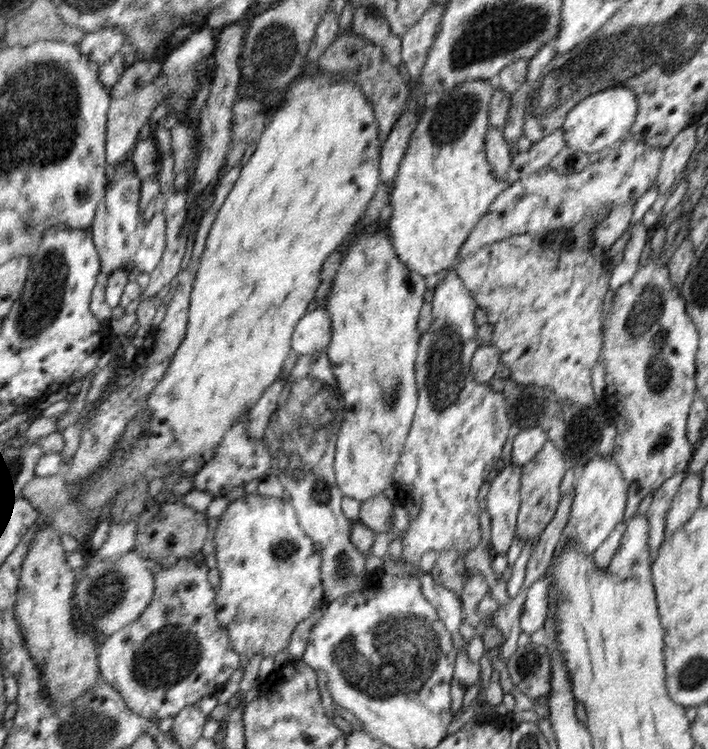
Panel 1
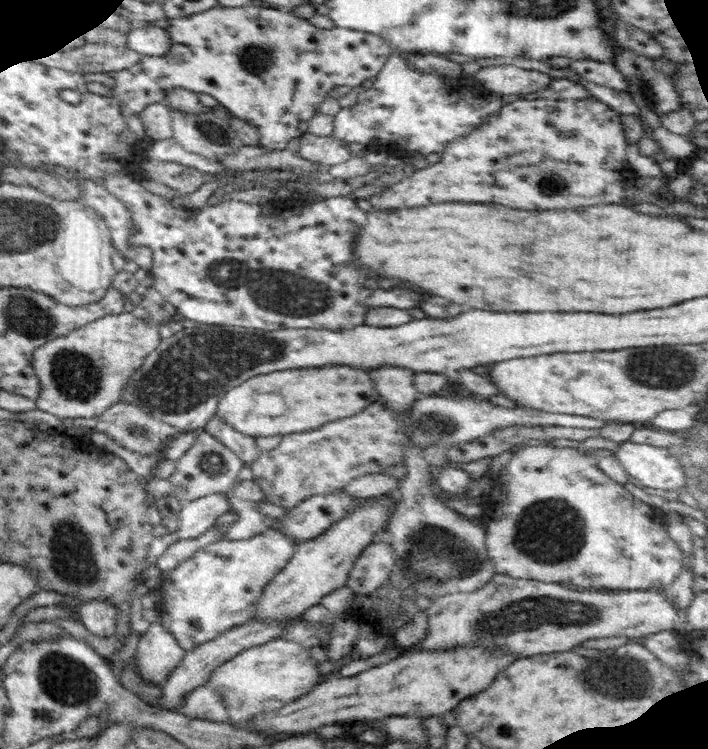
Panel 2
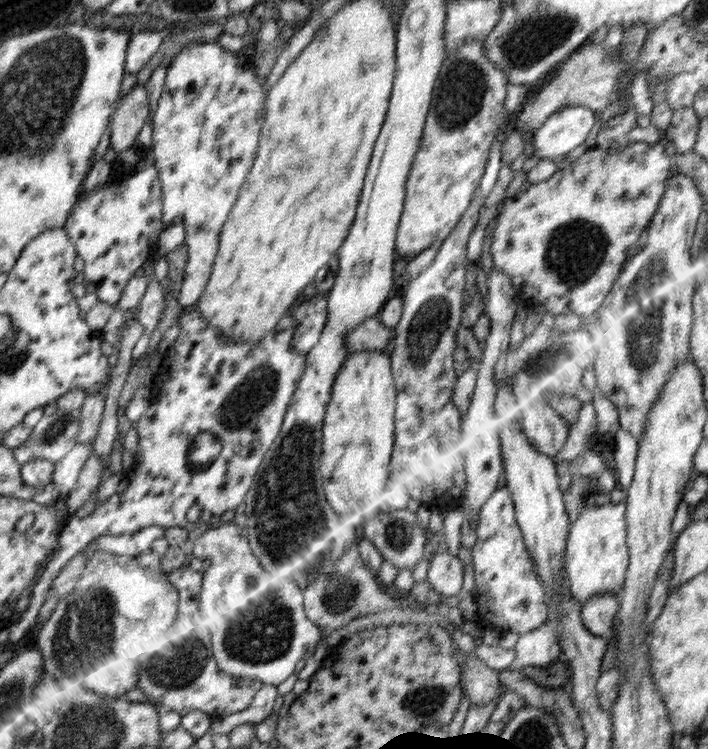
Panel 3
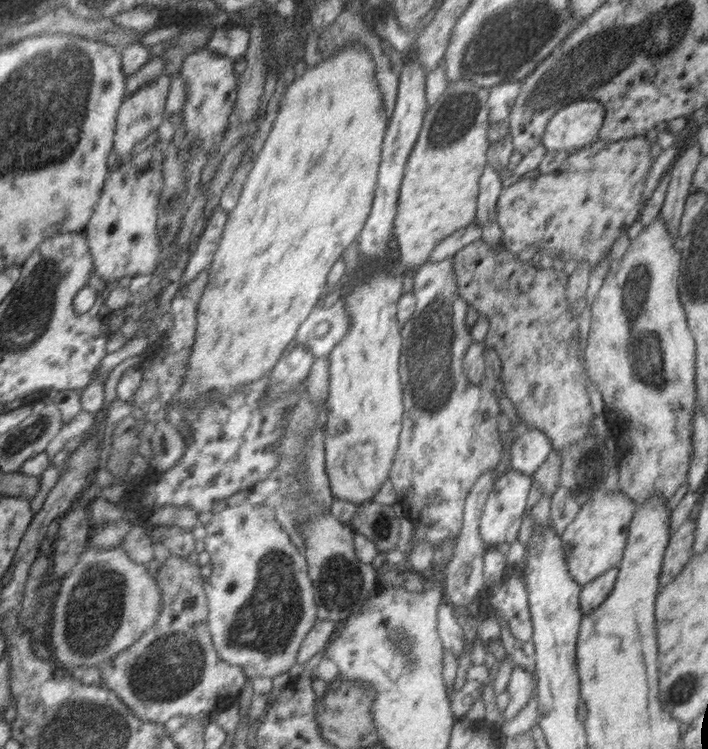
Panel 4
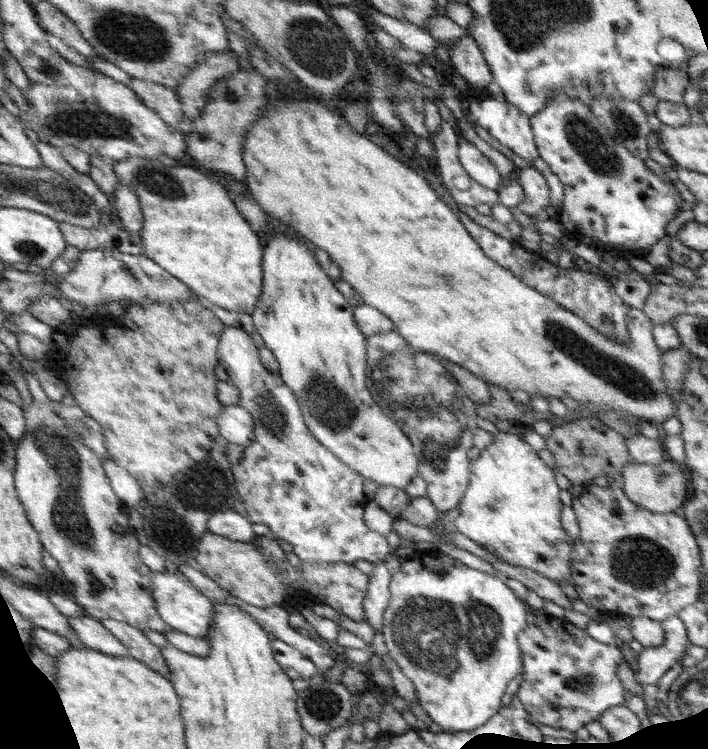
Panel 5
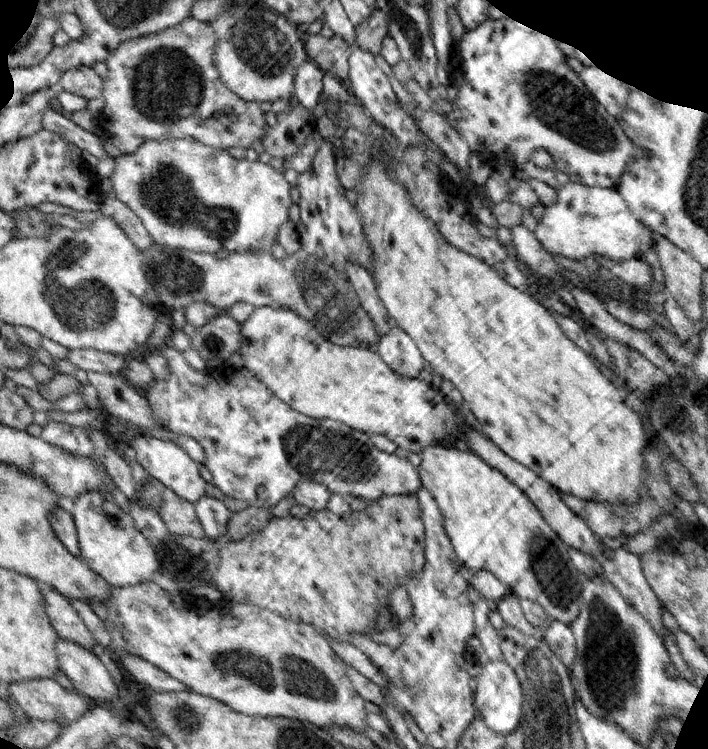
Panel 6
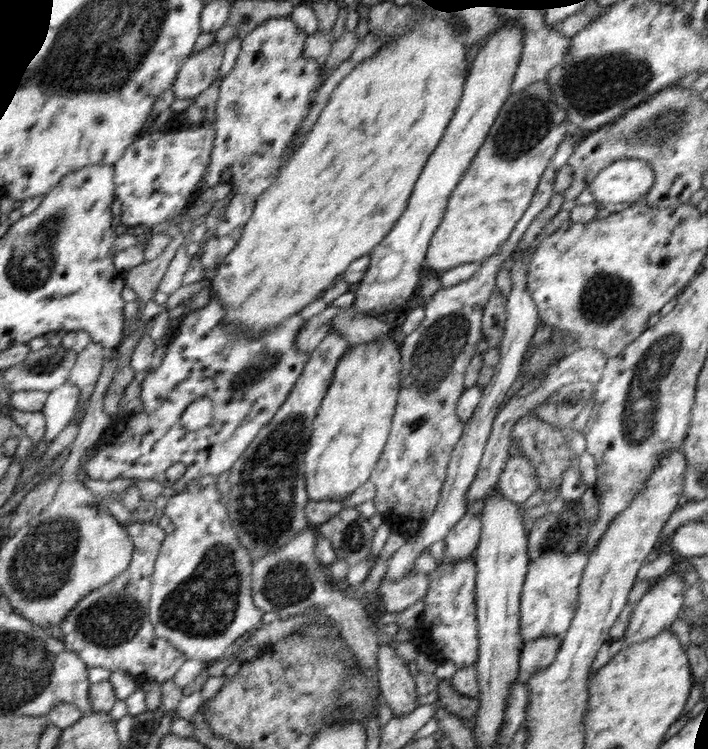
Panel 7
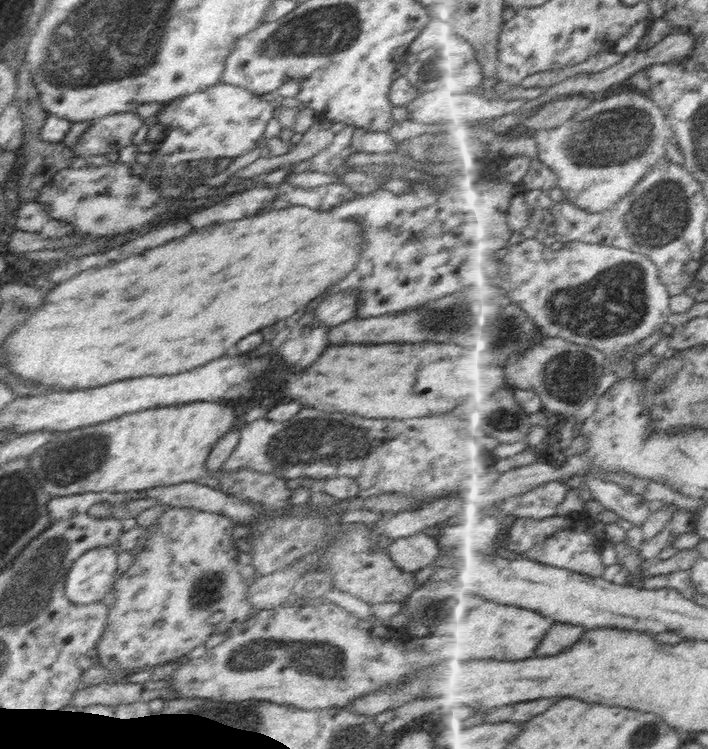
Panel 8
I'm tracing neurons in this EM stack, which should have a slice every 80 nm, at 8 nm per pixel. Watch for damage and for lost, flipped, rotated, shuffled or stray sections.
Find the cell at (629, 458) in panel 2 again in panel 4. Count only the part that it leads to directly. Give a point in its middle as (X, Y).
(577, 126)

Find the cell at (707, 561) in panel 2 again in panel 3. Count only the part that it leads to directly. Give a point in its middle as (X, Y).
(683, 131)

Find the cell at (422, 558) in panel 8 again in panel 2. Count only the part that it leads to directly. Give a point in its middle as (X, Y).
(372, 570)

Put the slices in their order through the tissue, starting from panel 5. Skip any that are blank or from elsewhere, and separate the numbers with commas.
5, 1, 6, 4, 8, 7, 3, 2

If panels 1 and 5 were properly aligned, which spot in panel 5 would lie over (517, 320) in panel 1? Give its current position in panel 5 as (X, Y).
(185, 396)

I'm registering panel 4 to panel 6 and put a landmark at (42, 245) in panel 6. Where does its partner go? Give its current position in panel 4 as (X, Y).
(365, 705)

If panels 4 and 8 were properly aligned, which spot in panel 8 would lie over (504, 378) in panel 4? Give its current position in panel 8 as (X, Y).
(345, 521)

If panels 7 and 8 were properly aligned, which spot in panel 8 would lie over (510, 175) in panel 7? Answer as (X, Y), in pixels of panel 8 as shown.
(117, 462)

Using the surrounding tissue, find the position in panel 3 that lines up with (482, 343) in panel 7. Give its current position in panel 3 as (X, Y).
(467, 318)

